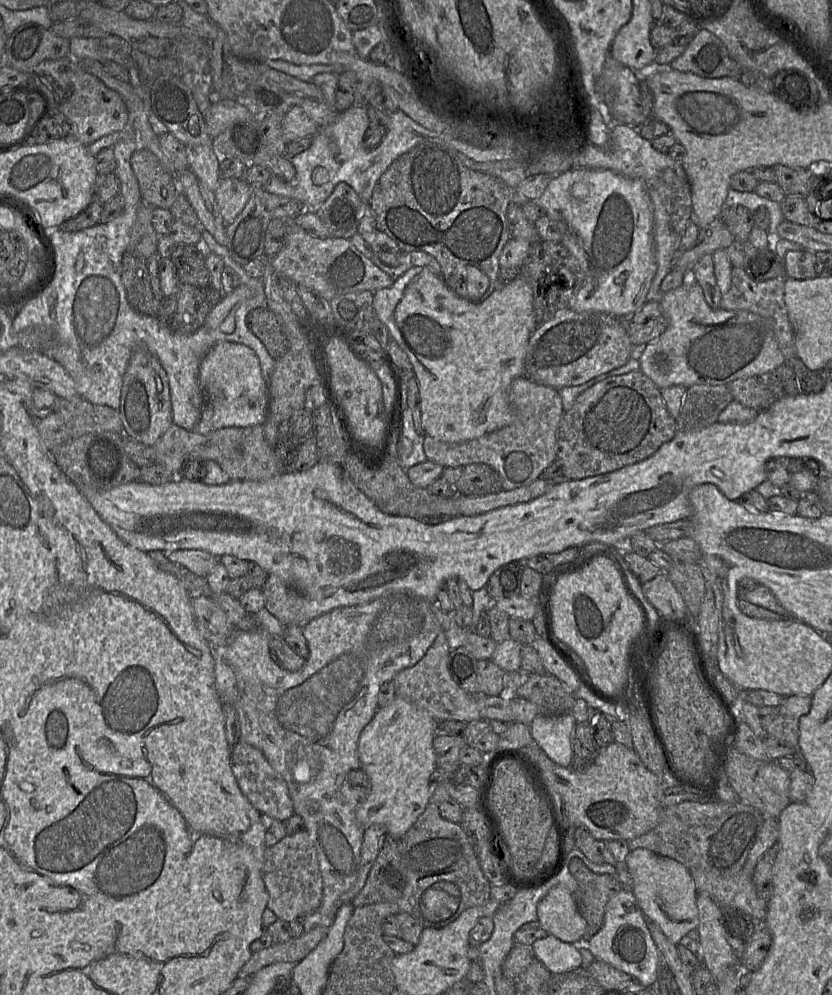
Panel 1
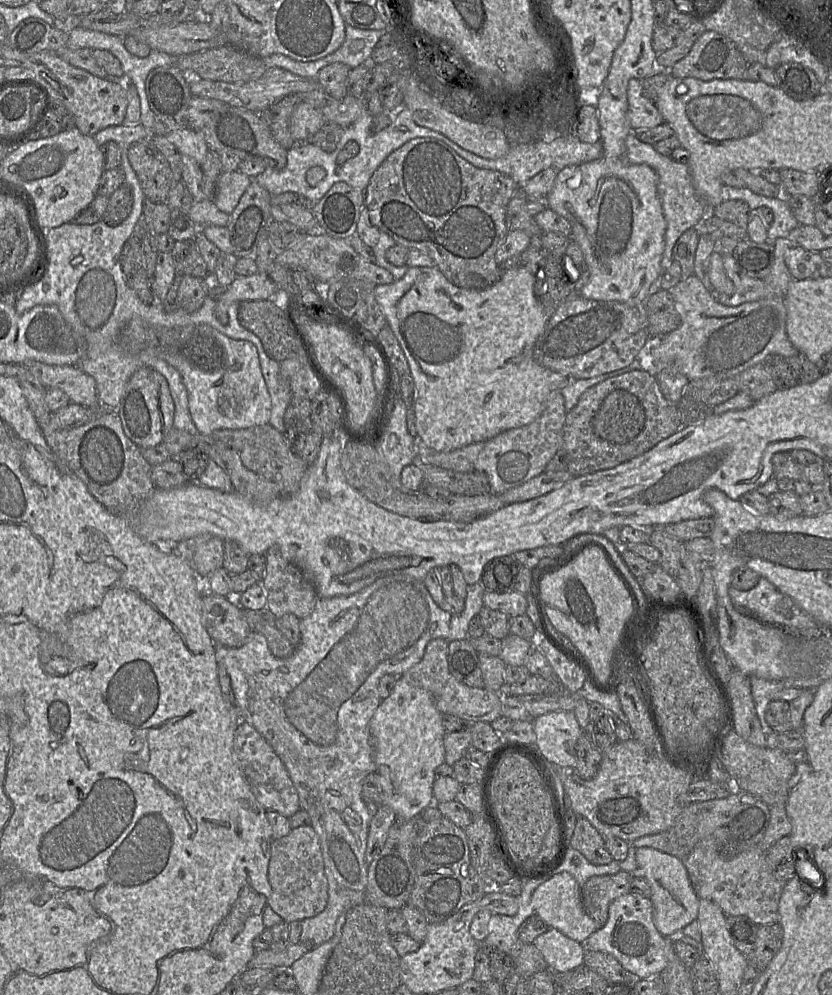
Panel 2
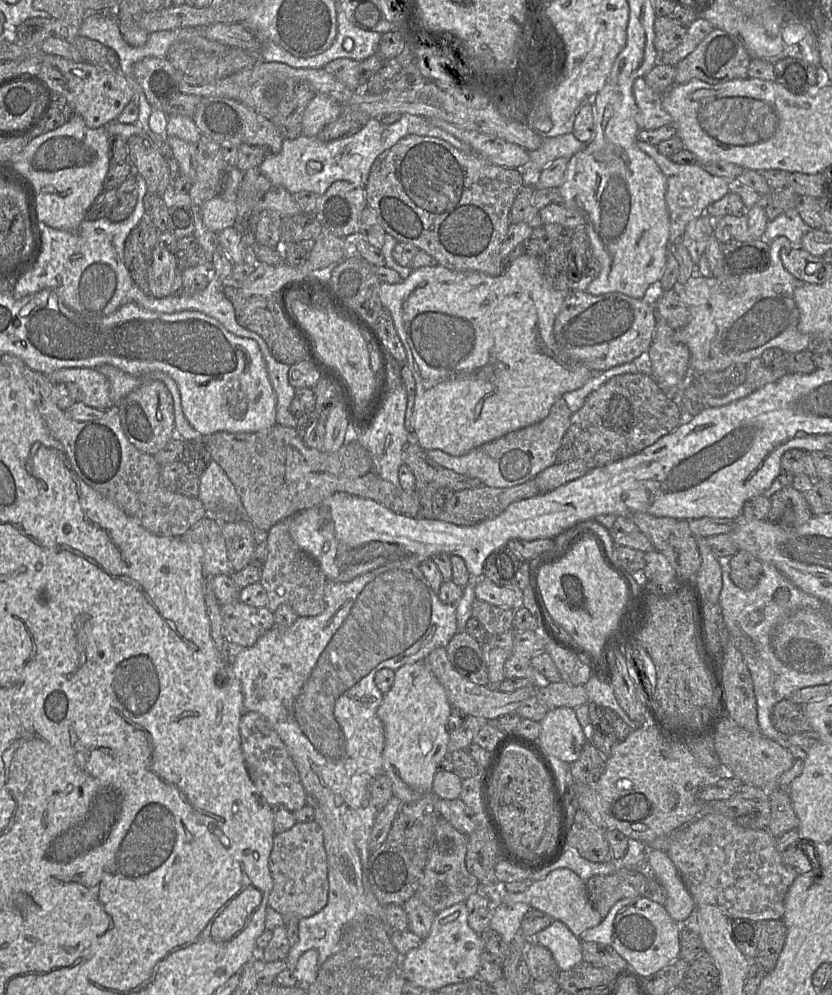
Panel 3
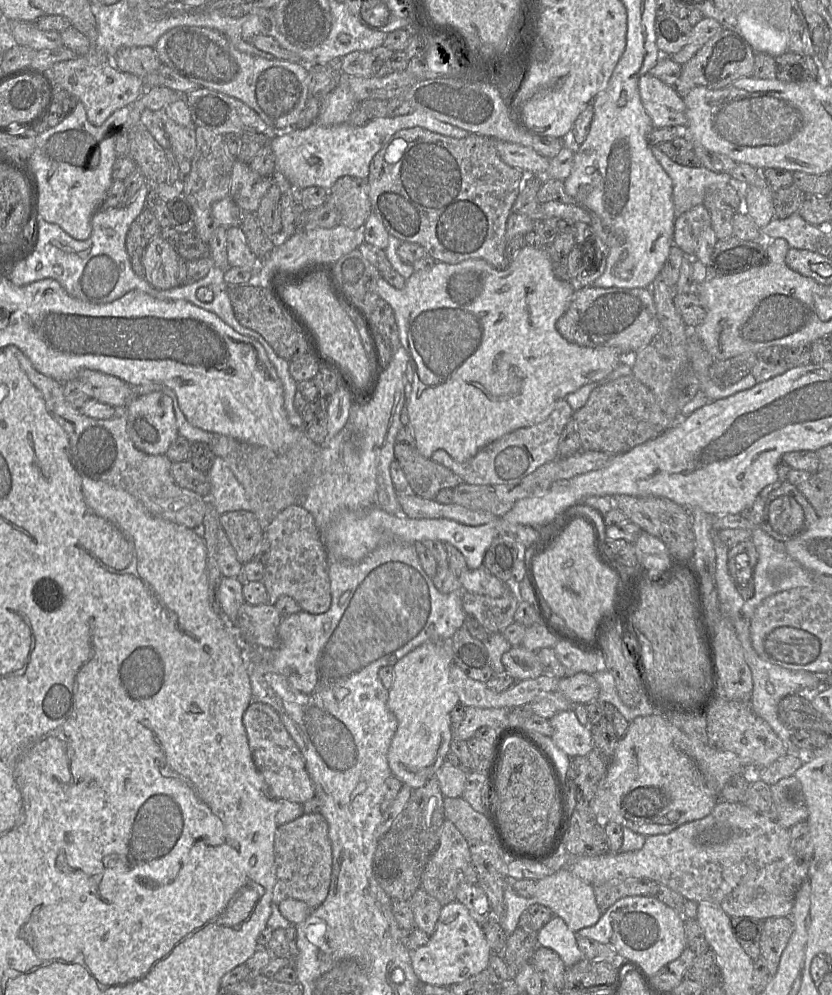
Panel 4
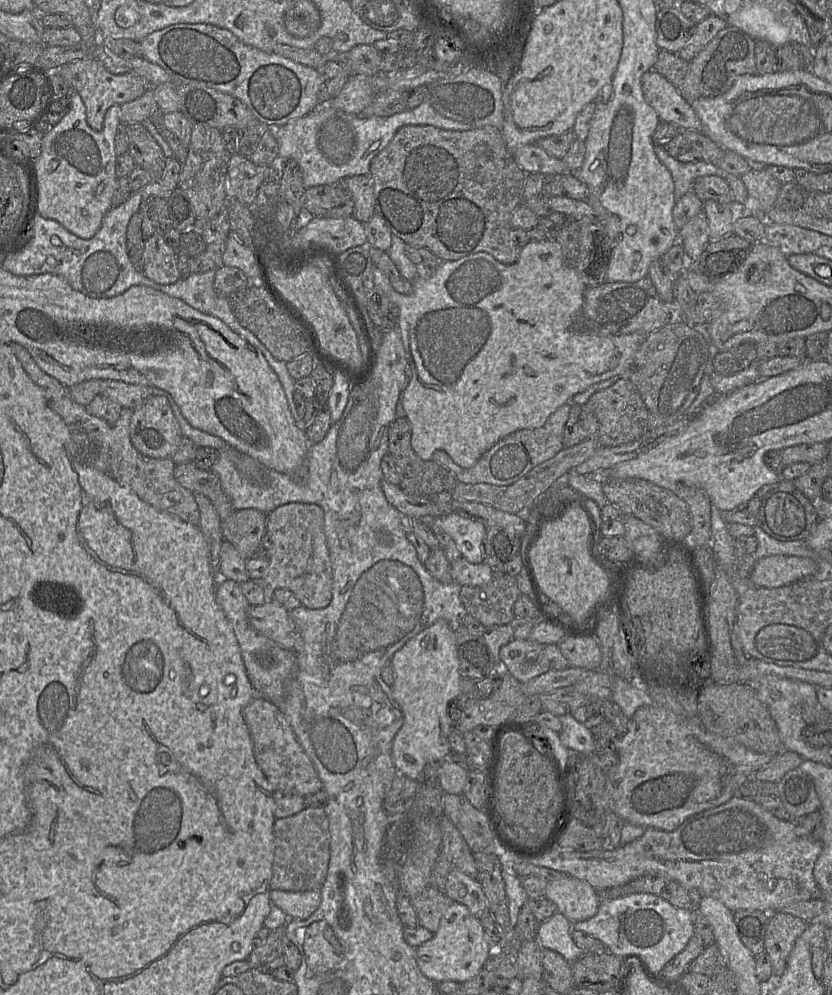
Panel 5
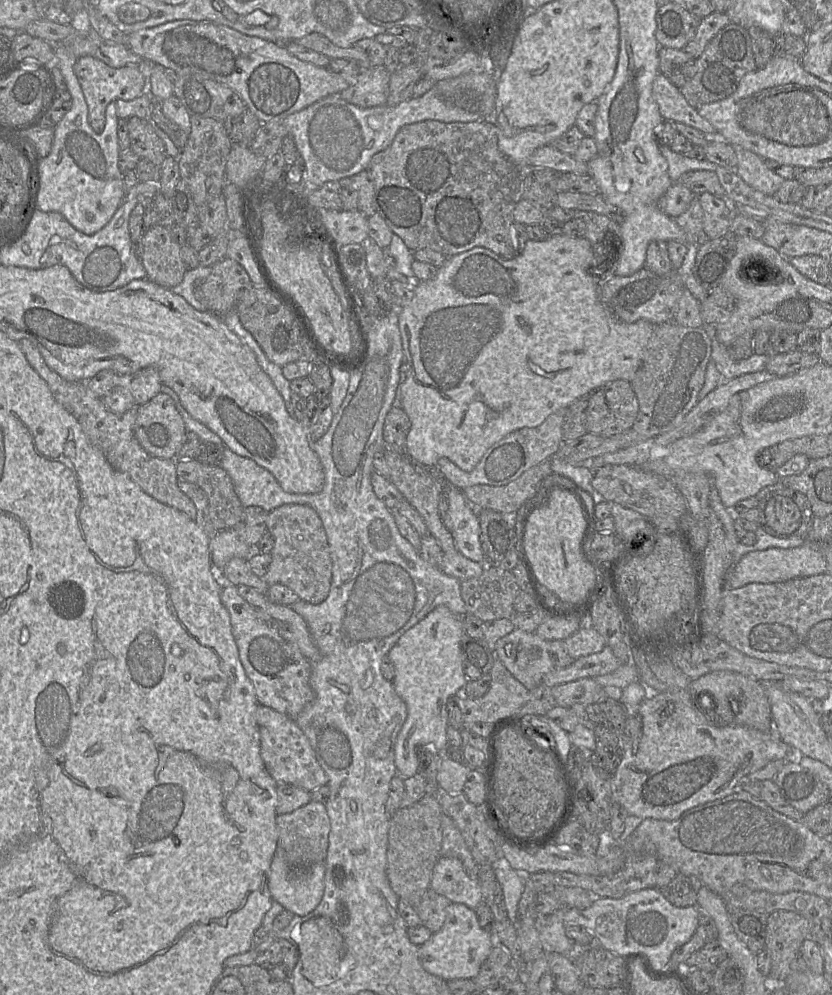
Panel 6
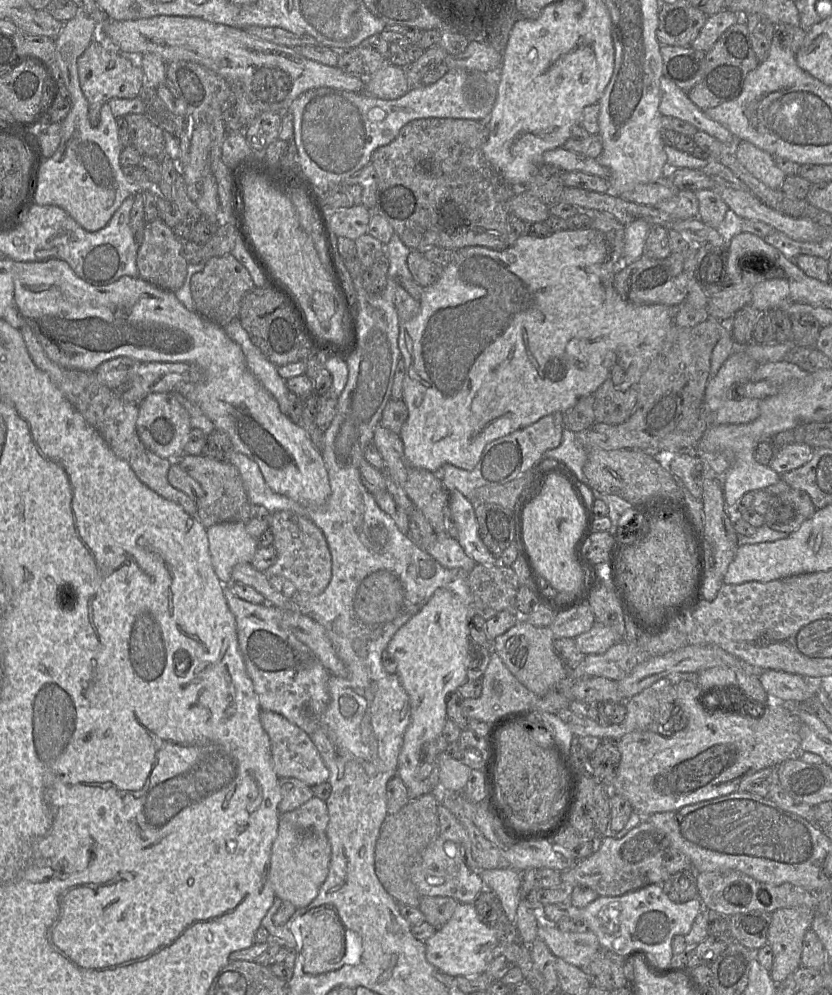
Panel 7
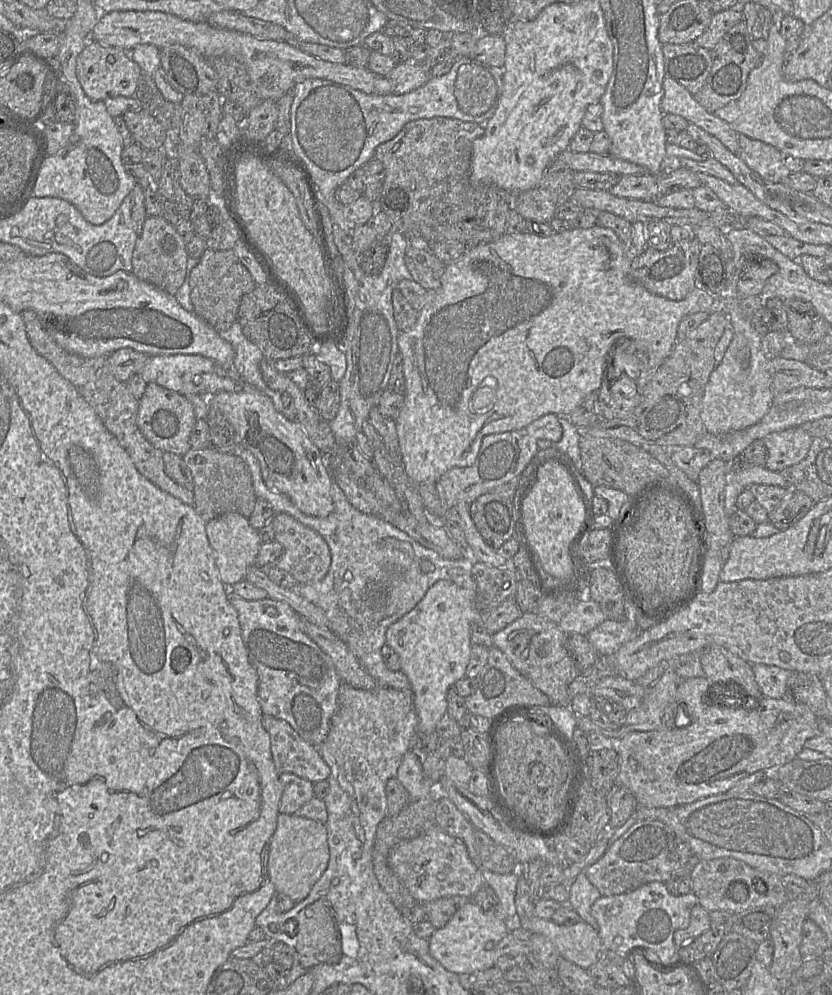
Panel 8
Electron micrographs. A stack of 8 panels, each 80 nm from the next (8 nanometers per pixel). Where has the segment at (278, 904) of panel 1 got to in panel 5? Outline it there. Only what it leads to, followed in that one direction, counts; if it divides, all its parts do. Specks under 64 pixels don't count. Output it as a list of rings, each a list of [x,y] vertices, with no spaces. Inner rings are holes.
[[[307,807],[286,818],[276,819],[271,890],[303,892],[320,890],[327,876],[330,858],[329,820],[322,807]]]

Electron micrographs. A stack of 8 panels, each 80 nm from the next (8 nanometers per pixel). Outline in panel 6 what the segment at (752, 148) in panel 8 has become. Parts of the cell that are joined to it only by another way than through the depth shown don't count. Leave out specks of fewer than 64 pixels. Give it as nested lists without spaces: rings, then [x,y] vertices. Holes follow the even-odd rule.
[[[740,146],[733,147],[738,160],[737,174],[753,189],[775,196],[785,180],[773,172],[757,154]]]

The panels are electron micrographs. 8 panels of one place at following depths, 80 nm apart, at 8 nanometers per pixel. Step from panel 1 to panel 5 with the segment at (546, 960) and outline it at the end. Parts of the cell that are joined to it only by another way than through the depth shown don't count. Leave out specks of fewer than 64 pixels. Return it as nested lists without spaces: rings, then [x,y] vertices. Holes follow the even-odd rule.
[[[560,912],[539,924],[537,943],[561,954],[569,963],[584,955],[572,938],[573,924]]]

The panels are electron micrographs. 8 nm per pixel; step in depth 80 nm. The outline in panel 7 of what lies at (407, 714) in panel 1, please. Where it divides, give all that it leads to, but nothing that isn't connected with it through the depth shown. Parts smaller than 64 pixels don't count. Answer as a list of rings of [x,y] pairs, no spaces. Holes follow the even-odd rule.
[[[437,589],[429,601],[411,617],[389,641],[386,650],[396,662],[396,675],[409,698],[410,720],[403,736],[402,747],[398,756],[397,775],[408,786],[415,777],[421,762],[420,749],[425,742],[439,737],[447,720],[447,698],[457,692],[467,681],[467,657],[470,642],[469,619],[472,615],[470,607],[447,589]]]

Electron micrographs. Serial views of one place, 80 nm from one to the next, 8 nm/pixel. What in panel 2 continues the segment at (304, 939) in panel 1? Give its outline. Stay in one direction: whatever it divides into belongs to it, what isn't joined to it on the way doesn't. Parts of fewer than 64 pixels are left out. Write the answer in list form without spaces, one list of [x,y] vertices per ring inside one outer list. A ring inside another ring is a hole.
[[[299,942],[289,944],[281,952],[270,949],[258,950],[248,963],[248,968],[288,969],[296,960],[313,948],[311,943]]]

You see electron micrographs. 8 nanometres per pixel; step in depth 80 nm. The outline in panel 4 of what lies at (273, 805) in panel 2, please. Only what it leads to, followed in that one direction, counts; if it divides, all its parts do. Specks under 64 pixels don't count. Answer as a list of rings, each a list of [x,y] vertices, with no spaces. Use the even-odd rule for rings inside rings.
[[[252,701],[243,714],[242,722],[253,762],[273,798],[301,805],[314,798],[314,785],[307,772],[302,753],[282,724],[278,713],[265,703]]]

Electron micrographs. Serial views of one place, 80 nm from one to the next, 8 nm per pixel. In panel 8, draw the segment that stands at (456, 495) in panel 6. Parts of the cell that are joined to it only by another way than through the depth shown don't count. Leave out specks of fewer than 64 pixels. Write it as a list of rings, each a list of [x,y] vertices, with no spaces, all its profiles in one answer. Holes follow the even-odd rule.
[[[466,502],[456,505],[456,510],[462,520],[469,555],[474,562],[482,562],[491,567],[507,567],[511,559],[505,558],[484,542],[472,520],[469,505]]]

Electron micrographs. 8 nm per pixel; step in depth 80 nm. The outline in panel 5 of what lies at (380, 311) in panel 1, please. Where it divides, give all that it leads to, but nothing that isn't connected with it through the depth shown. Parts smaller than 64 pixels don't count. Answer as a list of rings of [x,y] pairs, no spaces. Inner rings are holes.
[[[556,240],[528,242],[520,250],[513,264],[503,264],[486,252],[470,254],[455,261],[441,262],[431,277],[417,277],[412,282],[413,290],[409,295],[398,293],[392,287],[388,276],[375,265],[373,279],[375,289],[382,291],[399,308],[398,329],[412,371],[411,381],[403,392],[403,407],[406,418],[411,424],[412,448],[424,461],[432,460],[435,451],[443,450],[457,465],[463,468],[472,467],[498,441],[518,430],[541,427],[558,407],[569,403],[576,394],[591,385],[614,376],[626,375],[646,336],[640,333],[599,335],[573,330],[573,321],[582,308],[587,285],[575,267],[566,261],[562,247]]]

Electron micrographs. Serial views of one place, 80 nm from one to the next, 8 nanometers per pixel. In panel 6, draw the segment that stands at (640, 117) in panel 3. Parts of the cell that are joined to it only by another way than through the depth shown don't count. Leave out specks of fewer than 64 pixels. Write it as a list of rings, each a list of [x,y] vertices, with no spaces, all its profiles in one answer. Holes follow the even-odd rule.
[[[658,73],[652,85],[652,94],[665,121],[692,126],[710,138],[720,138],[716,128],[692,107],[665,75]]]

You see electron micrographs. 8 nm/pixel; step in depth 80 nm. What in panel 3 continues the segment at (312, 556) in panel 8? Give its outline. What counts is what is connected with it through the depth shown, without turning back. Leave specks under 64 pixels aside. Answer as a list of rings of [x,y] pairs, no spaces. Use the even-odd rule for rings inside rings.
[[[283,519],[273,525],[266,535],[267,557],[261,569],[259,583],[266,591],[266,607],[274,613],[282,604],[289,605],[298,616],[316,616],[325,610],[324,590],[326,577],[317,562],[293,541],[289,520]]]

